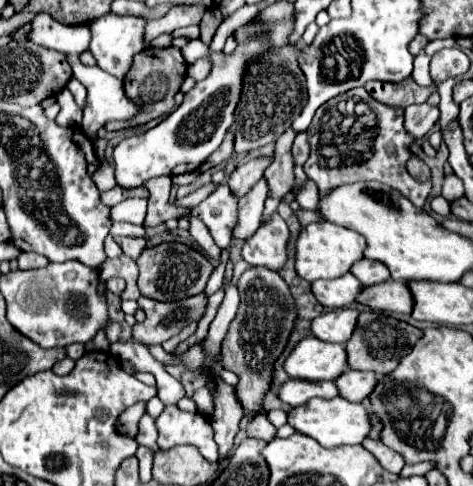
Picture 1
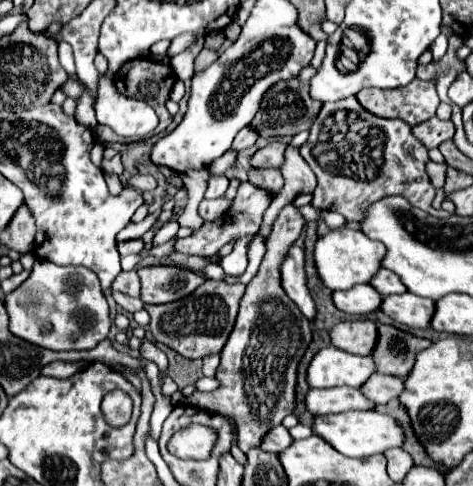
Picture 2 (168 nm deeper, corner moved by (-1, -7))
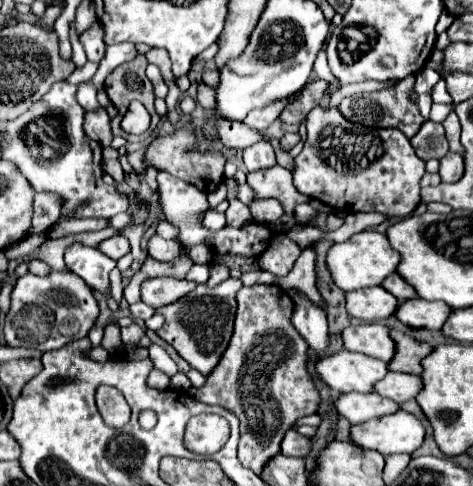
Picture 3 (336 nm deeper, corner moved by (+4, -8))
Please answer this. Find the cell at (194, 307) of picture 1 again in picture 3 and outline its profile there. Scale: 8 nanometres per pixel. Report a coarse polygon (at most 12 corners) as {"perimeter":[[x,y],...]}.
{"perimeter":[[240,278],[196,286],[156,332],[208,376],[228,348]]}

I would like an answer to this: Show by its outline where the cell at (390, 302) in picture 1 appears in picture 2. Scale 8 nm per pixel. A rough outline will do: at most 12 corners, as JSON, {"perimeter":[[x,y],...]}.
{"perimeter":[[413,293],[383,297],[381,311],[407,327],[425,329],[435,301]]}

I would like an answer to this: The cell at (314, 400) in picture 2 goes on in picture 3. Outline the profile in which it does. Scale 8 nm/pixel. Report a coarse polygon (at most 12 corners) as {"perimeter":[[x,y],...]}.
{"perimeter":[[340,394],[334,406],[350,424],[388,416],[400,410],[384,396]]}

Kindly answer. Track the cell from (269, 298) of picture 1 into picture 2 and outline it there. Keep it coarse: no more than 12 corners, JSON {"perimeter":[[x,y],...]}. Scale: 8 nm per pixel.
{"perimeter":[[287,203],[215,375],[191,407],[231,415],[243,453],[295,405],[311,323],[279,267],[305,219]]}

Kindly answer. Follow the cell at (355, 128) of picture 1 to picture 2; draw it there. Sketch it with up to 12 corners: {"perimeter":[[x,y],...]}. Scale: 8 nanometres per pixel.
{"perimeter":[[355,97],[325,103],[301,157],[311,205],[359,221],[403,195],[433,213],[427,149]]}

